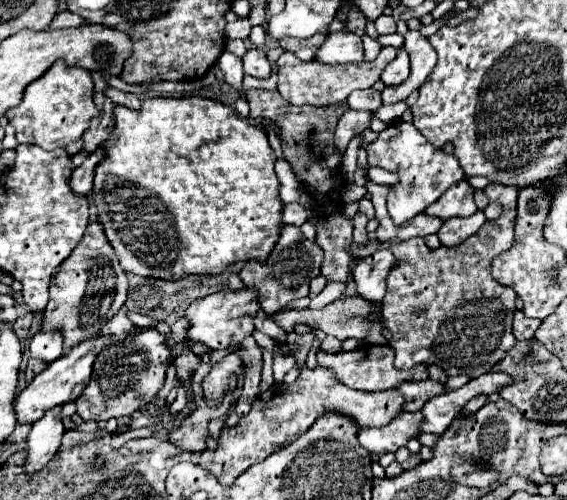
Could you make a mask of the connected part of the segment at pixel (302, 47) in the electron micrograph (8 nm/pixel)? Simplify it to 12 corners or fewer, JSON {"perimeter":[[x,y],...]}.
{"perimeter":[[282,37],[284,51],[294,53],[302,61],[314,59],[326,37],[310,39]]}

